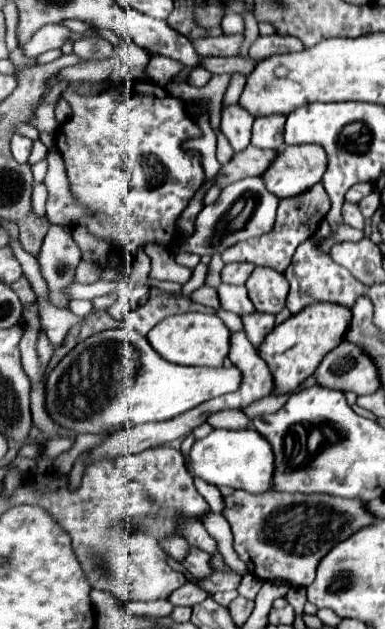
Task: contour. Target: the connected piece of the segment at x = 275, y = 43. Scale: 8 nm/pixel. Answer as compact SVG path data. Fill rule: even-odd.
M269 35L269 37L257 37L255 43L249 49L251 59L267 59L271 55L279 53L289 53L289 51L303 51L303 43L297 37L289 35Z

